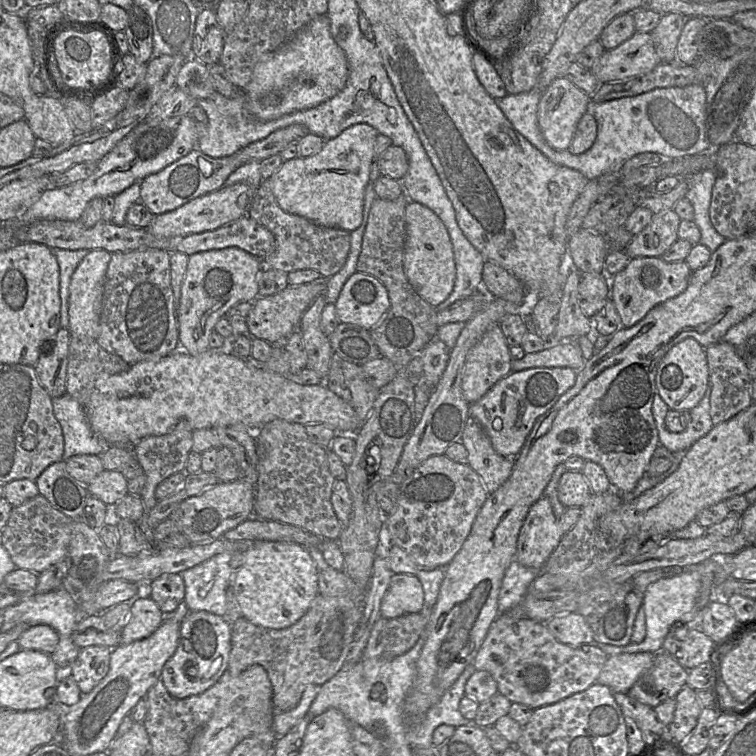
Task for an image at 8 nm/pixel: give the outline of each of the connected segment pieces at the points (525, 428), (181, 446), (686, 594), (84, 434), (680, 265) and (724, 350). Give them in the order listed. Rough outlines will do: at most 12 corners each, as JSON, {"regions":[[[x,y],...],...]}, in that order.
{"regions":[[[571,368],[511,372],[469,414],[516,458],[574,386]],[[180,420],[167,434],[134,446],[146,476],[141,492],[145,515],[155,490],[185,471],[192,429]],[[698,569],[651,583],[643,593],[641,643],[594,642],[607,656],[662,651],[677,622],[696,622]],[[73,396],[53,397],[63,460],[101,455],[109,446]],[[630,259],[612,277],[622,328],[685,291],[685,261]],[[732,344],[705,348],[715,426],[753,403],[753,381]]]}

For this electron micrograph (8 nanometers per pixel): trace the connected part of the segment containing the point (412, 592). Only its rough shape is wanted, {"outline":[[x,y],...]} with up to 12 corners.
{"outline":[[393,574],[381,601],[385,619],[421,613],[424,591],[411,574]]}

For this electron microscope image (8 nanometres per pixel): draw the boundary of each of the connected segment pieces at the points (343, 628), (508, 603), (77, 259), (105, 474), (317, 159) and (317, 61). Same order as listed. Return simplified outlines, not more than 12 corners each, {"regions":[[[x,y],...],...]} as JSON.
{"regions":[[[365,589],[318,594],[285,629],[241,617],[228,671],[270,679],[274,713],[345,664]],[[514,559],[502,579],[499,613],[521,605],[542,571]],[[52,249],[60,270],[60,325],[69,327],[71,277],[89,249]],[[104,469],[87,490],[114,507],[128,494],[119,471]],[[366,123],[268,178],[282,210],[360,227],[374,145]],[[323,14],[259,61],[242,90],[270,121],[344,88]]]}

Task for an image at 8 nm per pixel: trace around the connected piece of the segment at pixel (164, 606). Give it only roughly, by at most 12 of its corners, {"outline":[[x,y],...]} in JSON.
{"outline":[[180,573],[163,574],[146,586],[164,614],[184,601]]}

